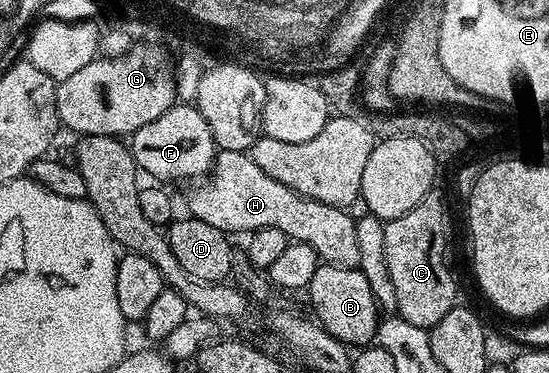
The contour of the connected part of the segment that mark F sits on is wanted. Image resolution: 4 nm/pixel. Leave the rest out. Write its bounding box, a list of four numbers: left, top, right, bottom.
[130,104,218,183]

